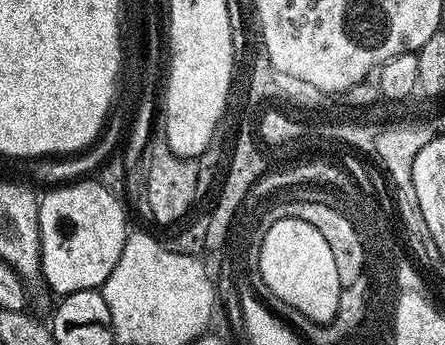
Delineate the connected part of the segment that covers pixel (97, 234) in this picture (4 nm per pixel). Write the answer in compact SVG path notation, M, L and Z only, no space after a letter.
M97 180L71 181L65 185L45 189L43 193L39 195L38 208L42 282L45 282L56 296L103 287L110 272L114 272L114 264L118 264L122 256L122 248L130 233L128 218L124 215L125 203L119 198L110 196Z

